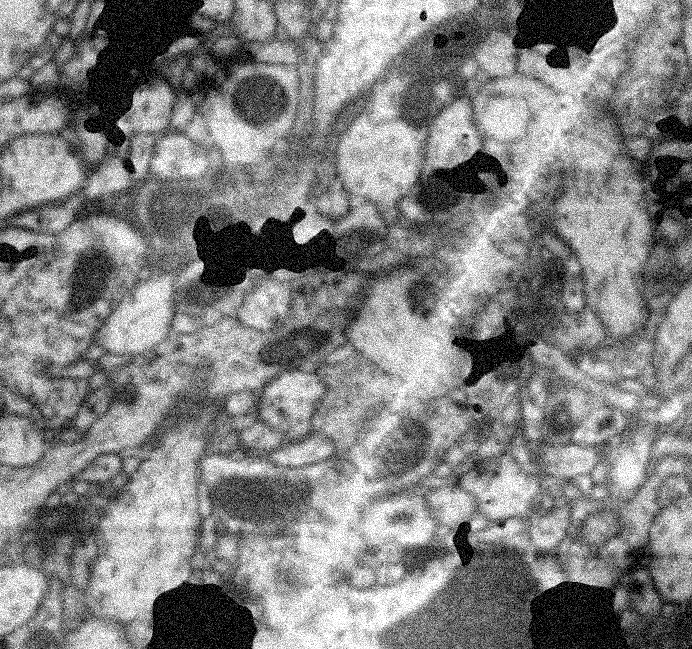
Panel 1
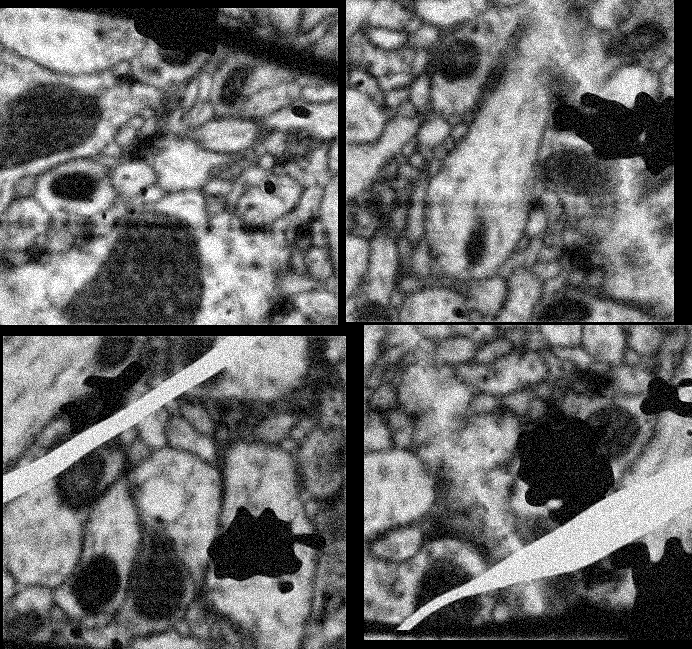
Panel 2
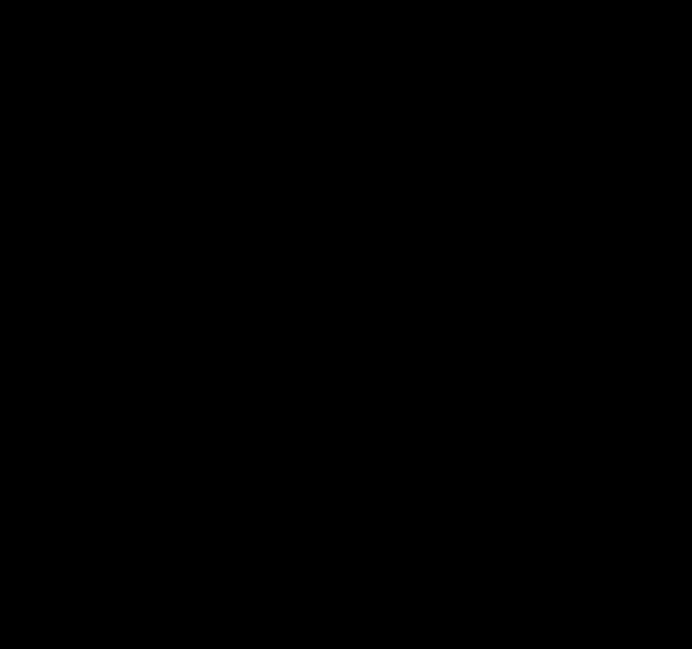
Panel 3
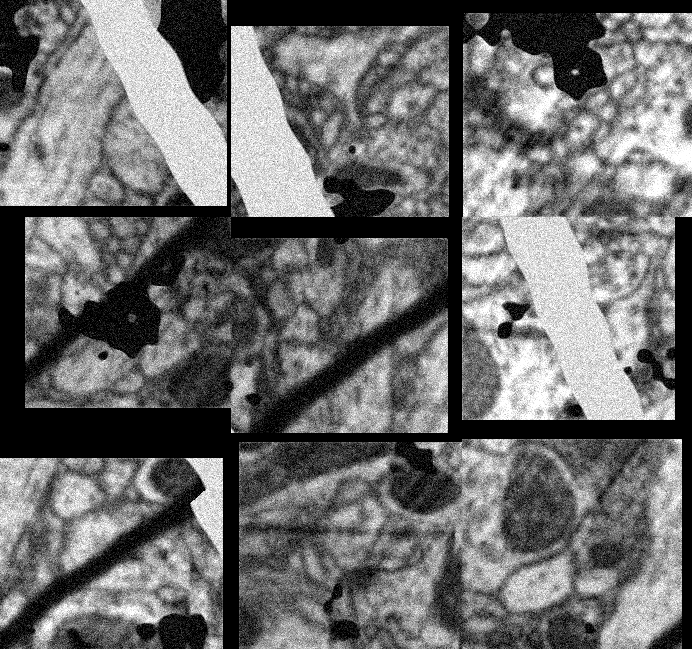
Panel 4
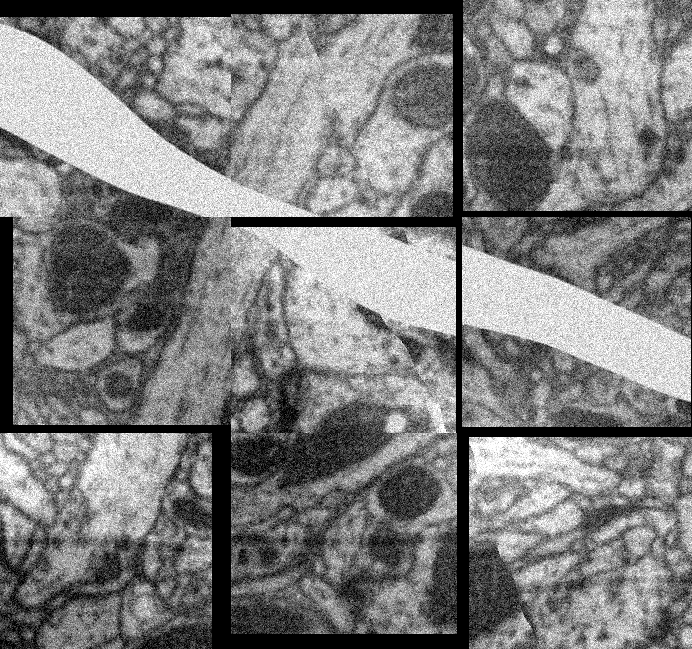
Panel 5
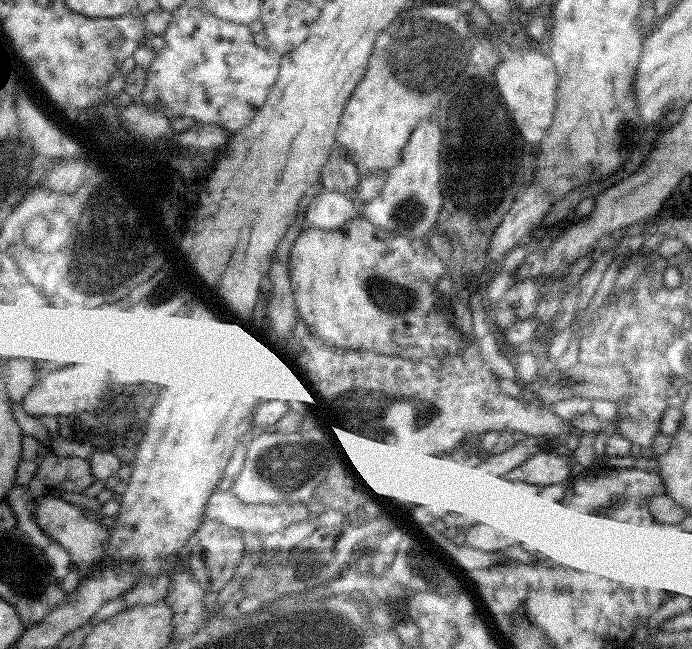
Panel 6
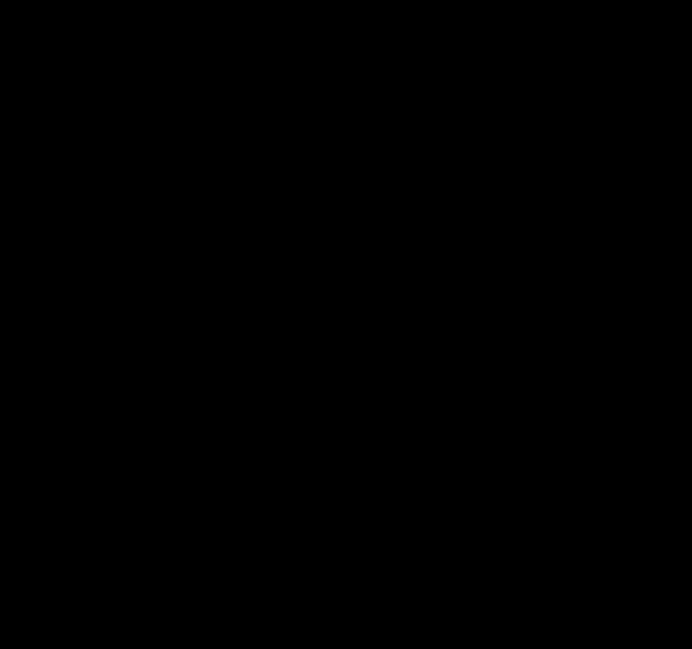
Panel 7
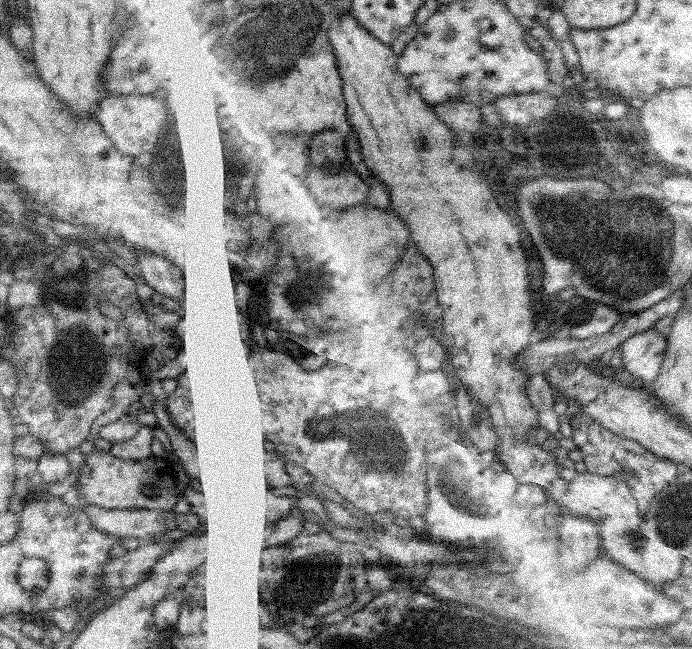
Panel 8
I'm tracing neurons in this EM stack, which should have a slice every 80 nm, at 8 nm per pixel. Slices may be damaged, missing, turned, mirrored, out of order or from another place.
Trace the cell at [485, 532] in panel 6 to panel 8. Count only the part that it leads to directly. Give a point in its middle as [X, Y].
[142, 523]

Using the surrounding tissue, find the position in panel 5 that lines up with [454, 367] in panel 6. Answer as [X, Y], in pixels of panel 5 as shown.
[466, 400]

